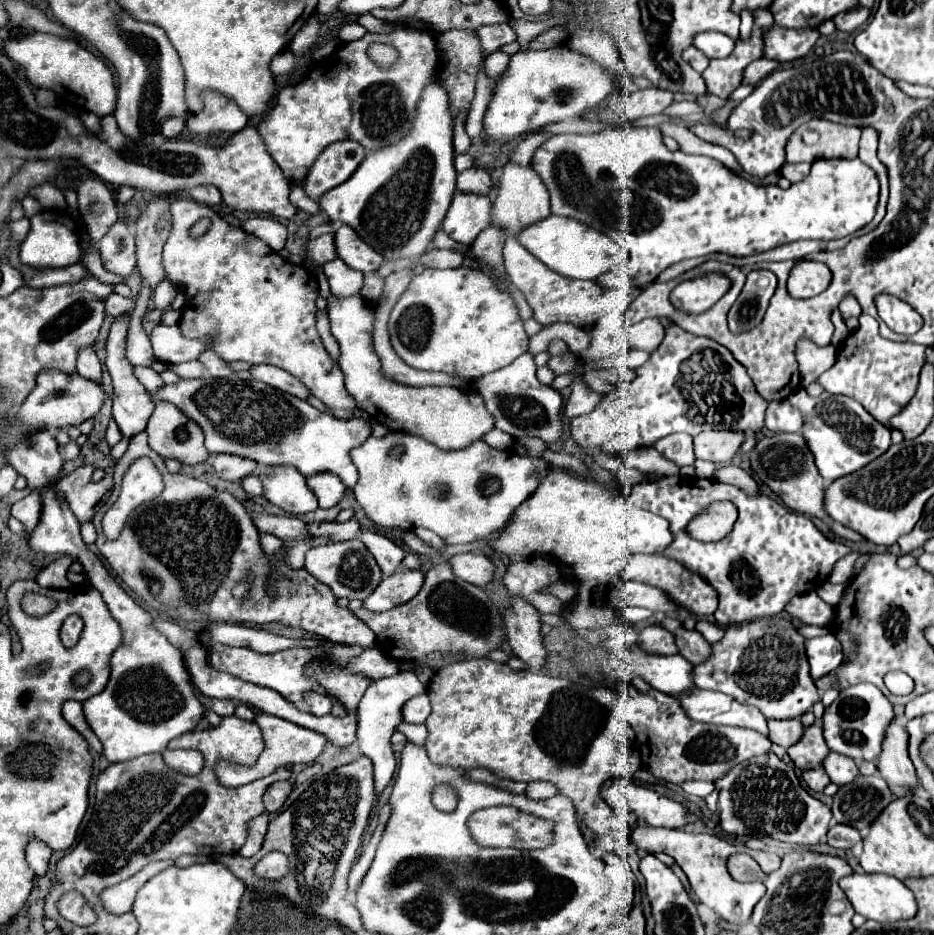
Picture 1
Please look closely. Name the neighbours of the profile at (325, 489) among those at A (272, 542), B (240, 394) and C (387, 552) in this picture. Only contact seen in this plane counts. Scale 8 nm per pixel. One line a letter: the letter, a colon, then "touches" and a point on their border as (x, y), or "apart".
A: apart
B: touches (330, 472)
C: apart

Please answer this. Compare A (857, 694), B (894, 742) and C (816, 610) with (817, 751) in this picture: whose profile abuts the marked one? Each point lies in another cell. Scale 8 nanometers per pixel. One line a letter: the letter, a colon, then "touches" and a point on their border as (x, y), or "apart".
A: touches (823, 736)
B: apart
C: apart

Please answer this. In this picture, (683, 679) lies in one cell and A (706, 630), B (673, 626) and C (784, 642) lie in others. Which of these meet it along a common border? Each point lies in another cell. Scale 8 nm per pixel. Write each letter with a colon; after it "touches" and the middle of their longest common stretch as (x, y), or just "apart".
A: apart
B: touches (685, 659)
C: touches (691, 677)

